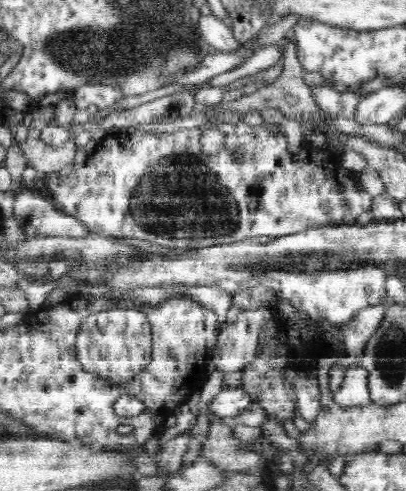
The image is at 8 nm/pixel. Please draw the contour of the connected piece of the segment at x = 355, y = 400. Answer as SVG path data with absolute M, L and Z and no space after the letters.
M361 363L349 365L345 370L344 381L338 392L331 392L331 399L344 407L371 402L369 371Z

